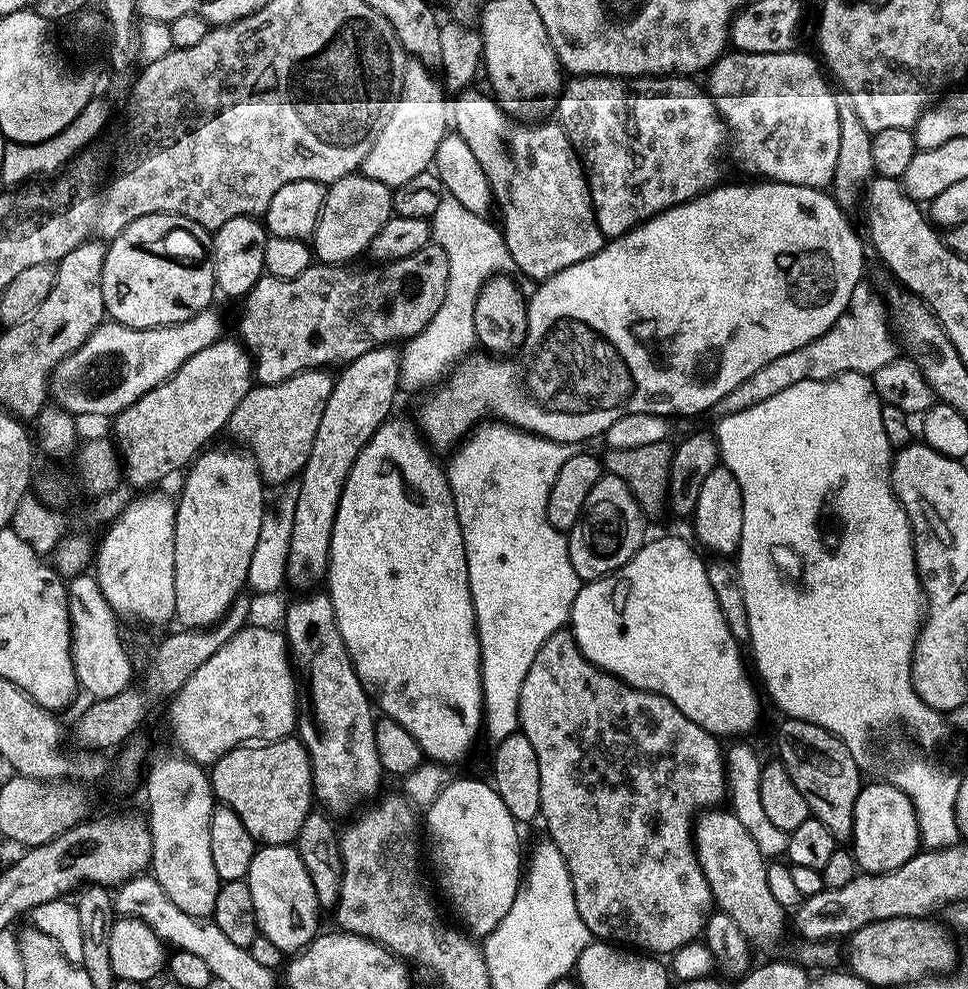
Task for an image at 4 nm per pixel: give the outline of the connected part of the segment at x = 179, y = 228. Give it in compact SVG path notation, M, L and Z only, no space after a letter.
M148 214L142 218L138 218L134 222L130 222L130 226L122 229L107 245L106 262L102 266L102 298L104 299L105 313L115 323L122 326L130 326L131 328L169 328L170 326L181 324L190 318L194 318L200 312L209 311L213 307L212 295L215 297L218 292L216 275L212 269L212 257L210 255L212 237L213 233L207 228L198 226L198 222L190 222L190 218L182 218L174 214Z

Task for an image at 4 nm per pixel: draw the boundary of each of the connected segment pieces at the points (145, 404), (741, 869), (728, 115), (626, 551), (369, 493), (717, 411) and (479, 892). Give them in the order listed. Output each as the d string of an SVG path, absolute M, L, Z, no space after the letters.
M221 338L206 346L206 350L198 350L198 354L184 363L165 384L154 386L154 390L142 394L138 402L126 406L126 410L122 410L114 418L113 424L116 425L113 426L111 435L122 457L122 476L134 487L140 488L136 490L151 489L159 485L156 484L159 480L174 475L179 468L187 469L215 441L212 439L227 429L230 414L238 410L242 398L246 398L246 394L254 386L254 361L243 344L232 340Z
M715 808L698 816L693 825L693 844L696 859L706 874L713 903L719 911L734 919L749 943L770 946L782 936L786 926L785 908L775 901L767 883L768 860L761 854L750 832L739 822L733 811Z
M729 51L707 73L706 91L735 137L730 144L732 156L742 171L752 175L749 177L824 190L831 185L838 166L838 142L842 139L842 133L838 130L838 98L824 81L825 73L821 65L818 62L816 65L812 57L800 51L778 54Z
M601 476L594 490L590 490L590 498L586 498L580 521L567 533L570 566L574 566L574 574L578 574L582 582L600 580L630 562L630 558L634 558L636 551L646 542L644 523L644 512L626 482L617 476Z
M389 418L370 438L368 445L361 450L350 474L346 478L346 486L342 490L342 498L338 502L338 514L334 518L334 534L328 555L328 575L326 591L338 622L338 630L342 634L342 642L346 642L346 650L352 659L354 670L368 692L374 698L385 717L392 719L404 730L410 732L429 761L445 766L453 766L468 756L468 751L482 736L484 718L484 691L480 677L480 639L476 633L476 615L474 602L470 594L468 581L468 563L462 538L462 526L458 522L458 514L454 506L454 494L448 485L447 471L432 455L433 449L426 443L419 427L408 420Z
M862 282L851 294L847 310L839 316L838 322L812 343L791 351L768 363L756 371L742 386L735 388L725 398L719 400L712 409L715 417L741 413L750 406L757 405L766 398L773 397L790 386L804 381L832 380L842 373L856 372L871 375L880 367L886 366L898 356L898 340L890 323L890 308L884 300L868 285Z
M474 778L451 779L422 816L440 888L473 937L492 933L506 918L522 883L520 832L495 787Z

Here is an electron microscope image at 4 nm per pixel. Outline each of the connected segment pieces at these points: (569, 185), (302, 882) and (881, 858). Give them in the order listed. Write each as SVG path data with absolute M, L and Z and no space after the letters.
M465 90L455 97L450 104L450 124L454 129L455 135L462 138L462 142L466 142L466 146L470 146L470 150L474 154L474 158L478 158L478 166L482 166L482 174L486 176L486 182L489 183L492 191L495 211L500 211L500 220L498 219L498 227L504 234L504 245L508 248L508 253L512 259L513 265L524 276L529 276L535 282L543 282L551 279L552 276L558 275L566 270L582 262L590 259L604 249L606 237L602 234L602 230L596 221L596 215L592 209L592 199L590 198L590 190L588 189L588 179L584 177L584 167L580 165L578 154L574 150L574 146L570 142L570 138L566 138L566 134L560 129L559 123L544 124L545 122L513 122L505 112L500 109L500 105L496 103L491 95L483 96L475 90Z
M266 844L257 847L247 874L259 935L270 938L278 950L295 954L321 931L322 909L314 894L314 882L302 866L302 858L292 844Z
M865 783L854 802L854 826L852 827L852 856L861 873L873 876L898 870L910 858L921 851L920 823L912 805L912 799L898 786Z

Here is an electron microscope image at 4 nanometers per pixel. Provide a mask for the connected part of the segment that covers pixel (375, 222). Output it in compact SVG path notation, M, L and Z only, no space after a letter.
M353 174L346 178L338 178L327 185L324 193L322 214L318 218L316 231L310 237L310 247L315 259L321 264L347 265L347 260L360 256L371 249L374 234L386 226L392 217L393 189L382 182L374 182L362 174Z

